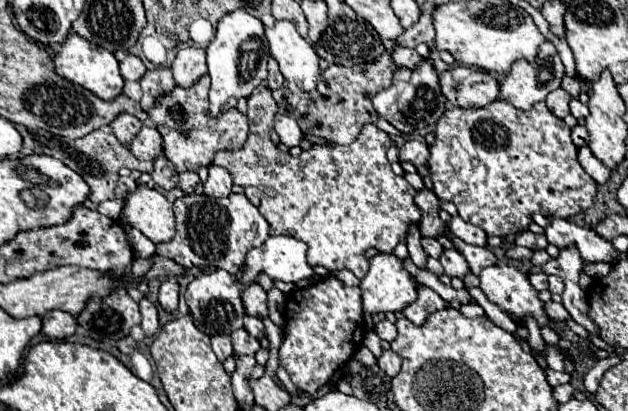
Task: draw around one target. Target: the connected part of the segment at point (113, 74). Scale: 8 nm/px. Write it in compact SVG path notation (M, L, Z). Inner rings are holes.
M75 32L69 34L67 42L63 44L61 54L53 58L53 64L55 64L55 72L61 78L65 78L65 80L69 80L73 84L79 84L81 88L93 92L101 100L115 100L123 92L123 78L119 74L117 58L111 52L107 52L105 48L87 42L85 38L81 38Z

